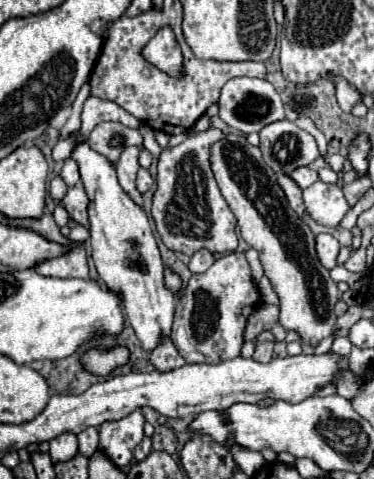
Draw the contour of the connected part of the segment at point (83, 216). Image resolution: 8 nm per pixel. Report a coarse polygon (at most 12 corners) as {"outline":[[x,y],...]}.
{"outline":[[81,183],[69,187],[61,205],[69,217],[87,225],[89,201]]}

